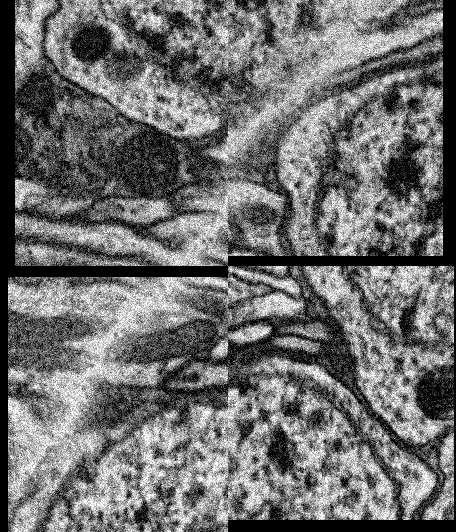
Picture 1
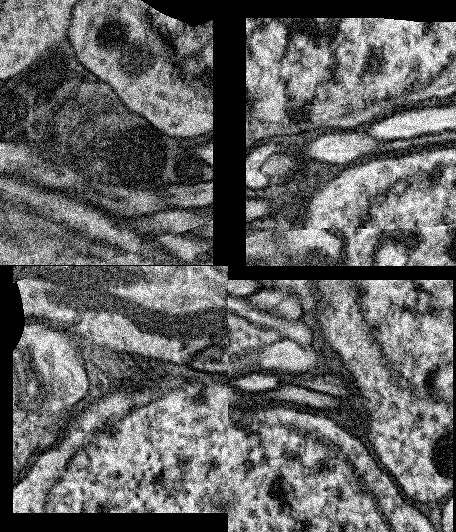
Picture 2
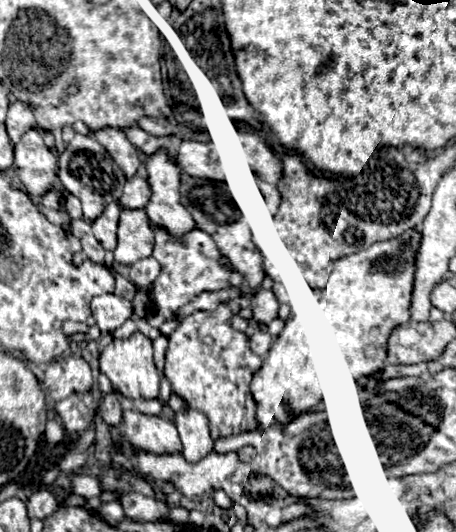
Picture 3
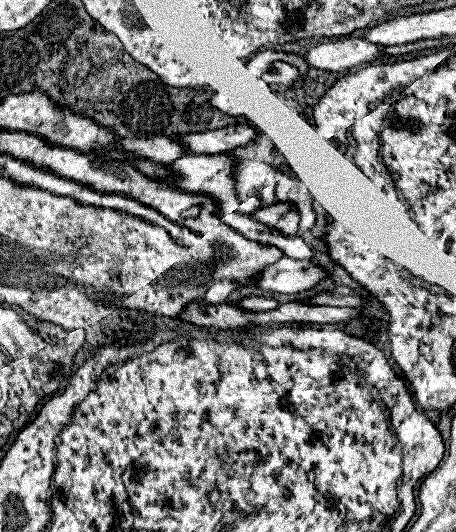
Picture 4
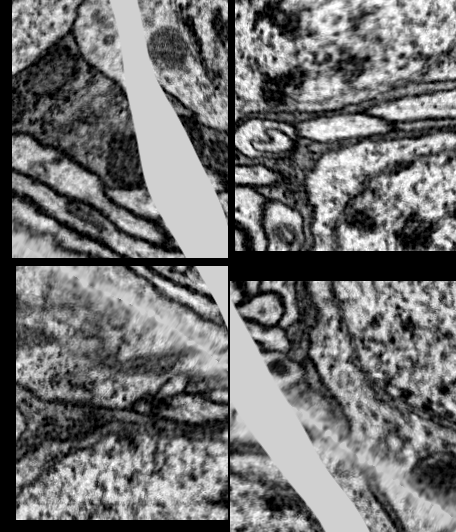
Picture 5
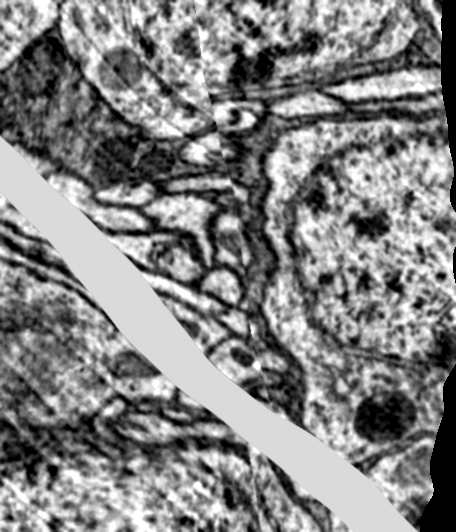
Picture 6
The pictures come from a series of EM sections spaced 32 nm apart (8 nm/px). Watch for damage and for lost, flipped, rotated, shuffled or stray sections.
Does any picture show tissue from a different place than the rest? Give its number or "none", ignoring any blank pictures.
3

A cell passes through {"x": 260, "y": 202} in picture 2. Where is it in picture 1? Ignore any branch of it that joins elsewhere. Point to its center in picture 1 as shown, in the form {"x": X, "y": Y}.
{"x": 192, "y": 199}

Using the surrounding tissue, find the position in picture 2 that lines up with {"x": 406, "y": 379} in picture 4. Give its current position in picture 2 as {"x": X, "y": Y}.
{"x": 392, "y": 475}

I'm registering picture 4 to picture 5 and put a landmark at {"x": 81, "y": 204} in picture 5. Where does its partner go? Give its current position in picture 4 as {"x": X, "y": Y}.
{"x": 104, "y": 157}

